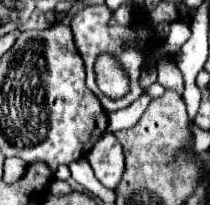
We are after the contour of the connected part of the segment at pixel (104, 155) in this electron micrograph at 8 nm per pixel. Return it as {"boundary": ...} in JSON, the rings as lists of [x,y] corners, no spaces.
{"boundary":[[[110,131],[98,139],[98,143],[92,147],[92,151],[86,155],[90,161],[94,175],[100,179],[102,185],[114,189],[122,177],[124,171],[124,155],[122,155],[122,145]]]}

